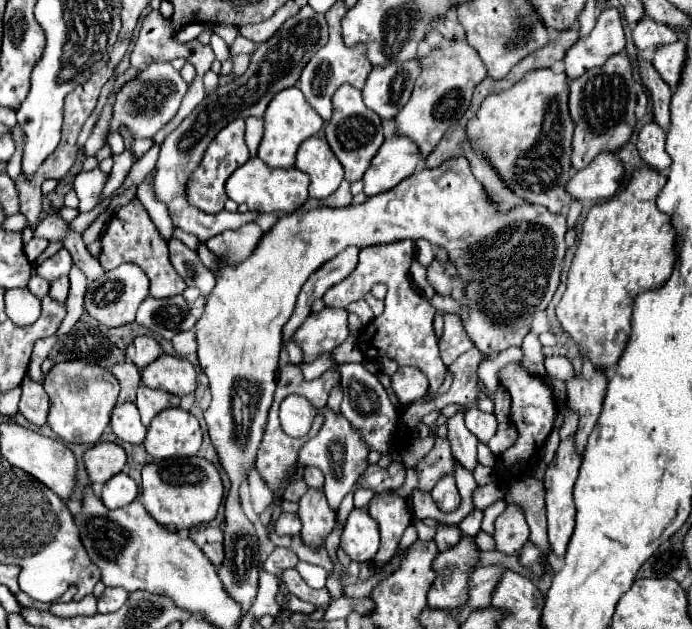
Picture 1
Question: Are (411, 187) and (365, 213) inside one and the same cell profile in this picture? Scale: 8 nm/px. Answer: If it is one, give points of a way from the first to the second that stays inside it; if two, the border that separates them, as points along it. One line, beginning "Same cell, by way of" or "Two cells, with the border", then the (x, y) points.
Same cell, by way of (400, 217)

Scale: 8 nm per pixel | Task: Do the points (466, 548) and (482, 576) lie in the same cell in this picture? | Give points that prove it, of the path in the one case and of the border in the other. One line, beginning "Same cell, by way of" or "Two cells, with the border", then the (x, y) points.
Two cells, with the border (466, 606), (469, 596), (469, 579), (471, 578), (471, 573), (480, 564)

